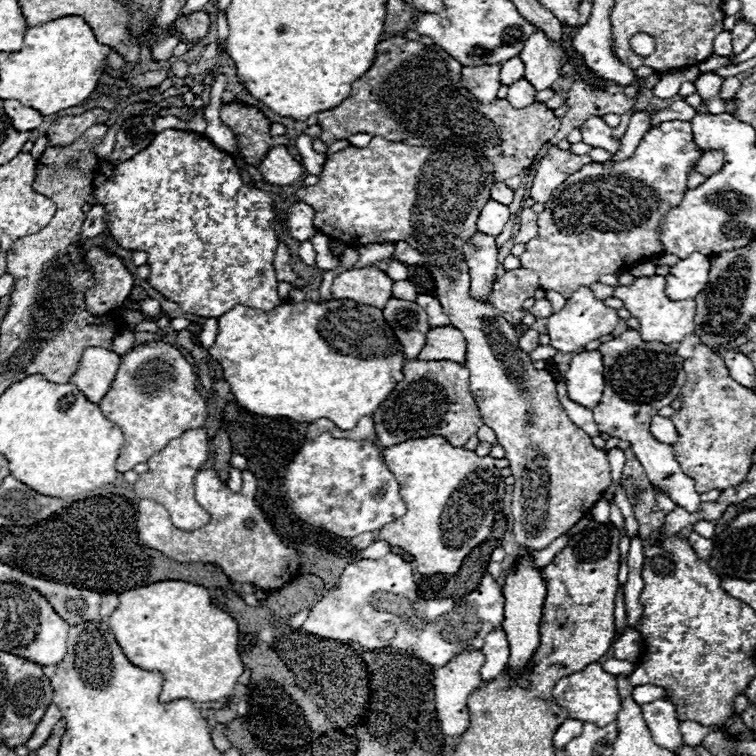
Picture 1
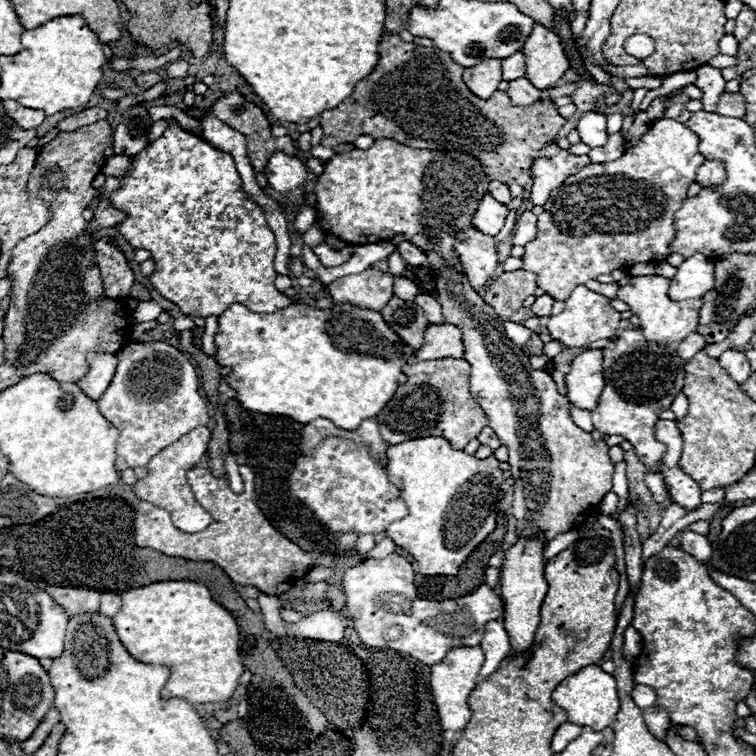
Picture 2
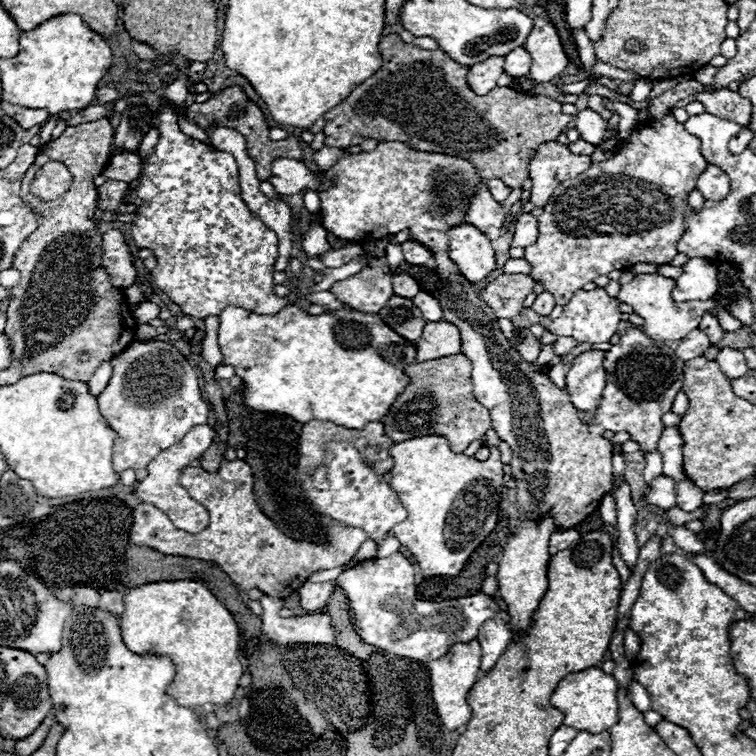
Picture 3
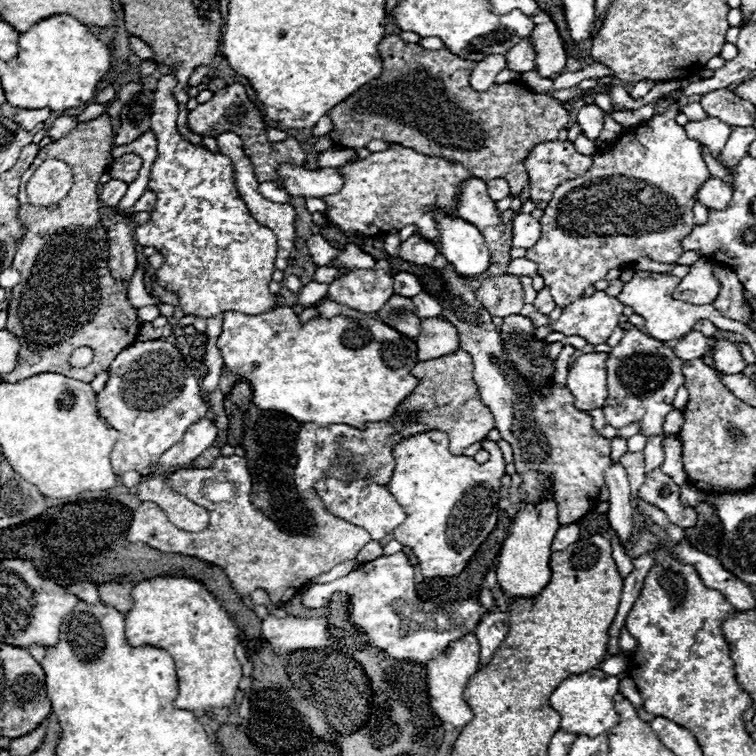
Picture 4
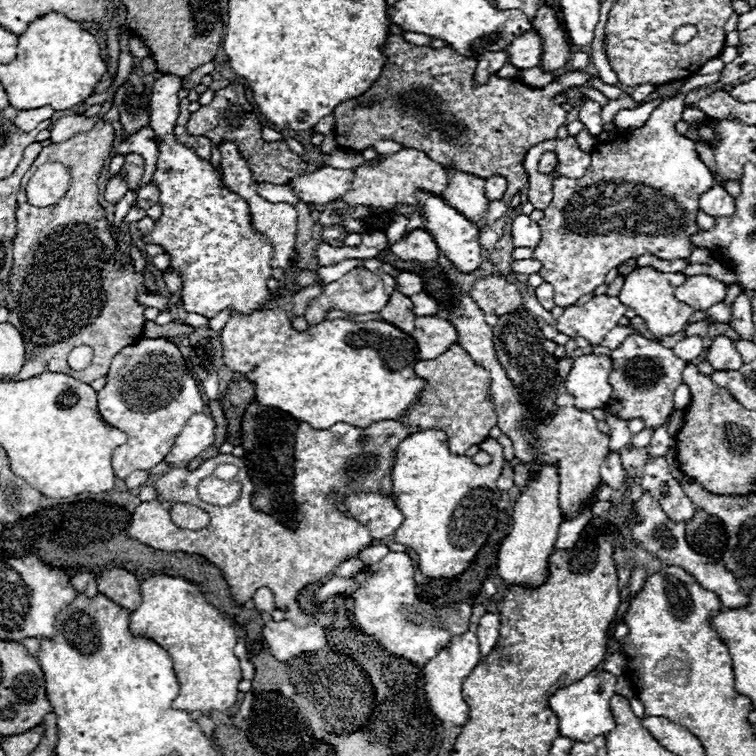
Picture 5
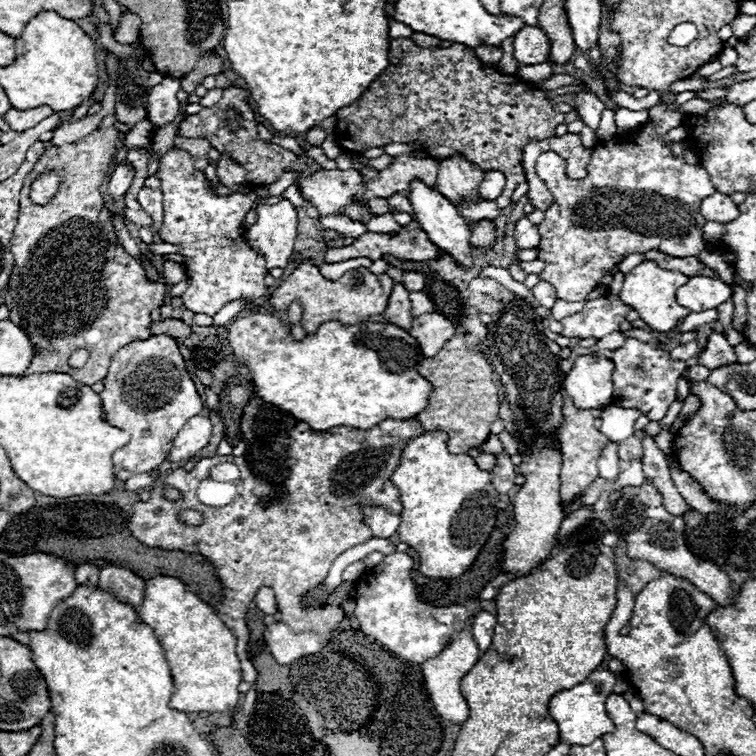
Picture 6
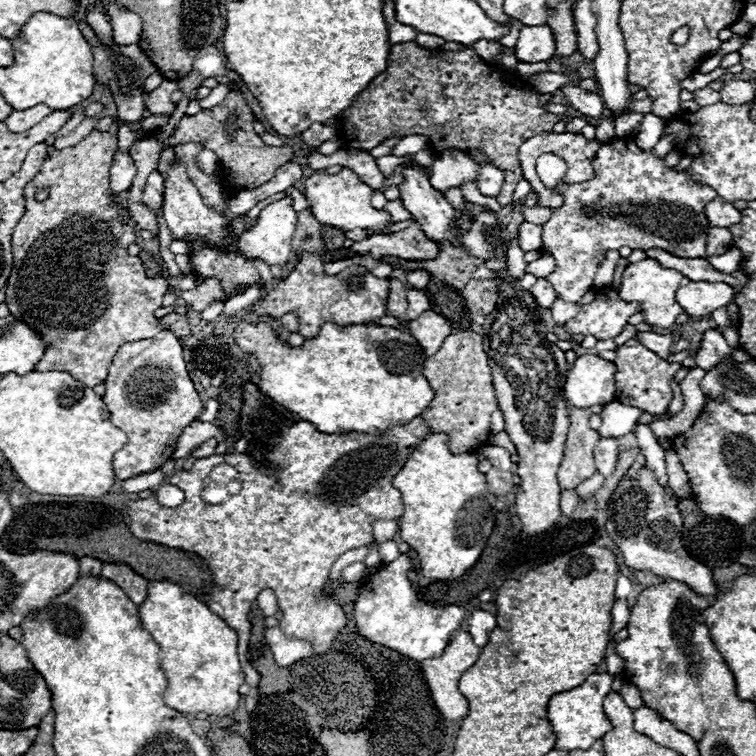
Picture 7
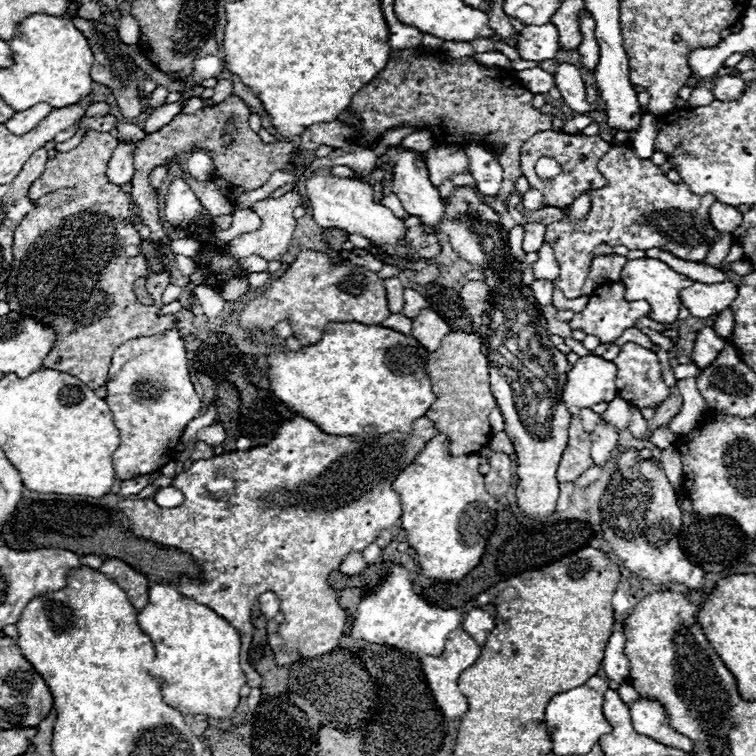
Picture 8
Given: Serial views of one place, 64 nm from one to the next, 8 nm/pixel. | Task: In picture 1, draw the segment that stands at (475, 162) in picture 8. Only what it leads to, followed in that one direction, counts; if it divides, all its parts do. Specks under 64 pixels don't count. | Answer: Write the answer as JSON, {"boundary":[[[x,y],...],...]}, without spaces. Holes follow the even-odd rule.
{"boundary":[[[496,182],[496,184],[492,184],[492,188],[490,188],[490,192],[492,192],[492,200],[498,200],[500,204],[510,204],[512,200],[514,200],[514,190],[510,190],[506,184],[502,184],[502,182]]]}

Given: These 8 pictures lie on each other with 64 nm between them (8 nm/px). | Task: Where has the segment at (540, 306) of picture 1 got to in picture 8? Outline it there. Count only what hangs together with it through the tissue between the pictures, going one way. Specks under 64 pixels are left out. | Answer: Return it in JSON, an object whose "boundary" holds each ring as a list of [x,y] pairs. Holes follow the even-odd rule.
{"boundary":[[[536,280],[530,288],[532,288],[532,292],[534,292],[534,296],[536,296],[540,306],[552,306],[554,284],[550,280]]]}

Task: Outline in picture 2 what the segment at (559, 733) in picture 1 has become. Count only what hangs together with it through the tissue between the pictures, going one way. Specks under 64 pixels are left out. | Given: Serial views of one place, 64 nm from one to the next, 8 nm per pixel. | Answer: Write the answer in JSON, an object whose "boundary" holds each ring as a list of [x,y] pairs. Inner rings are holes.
{"boundary":[[[564,722],[552,736],[552,752],[554,754],[562,752],[576,736],[580,736],[580,732],[582,732],[582,726],[572,724],[572,722]]]}

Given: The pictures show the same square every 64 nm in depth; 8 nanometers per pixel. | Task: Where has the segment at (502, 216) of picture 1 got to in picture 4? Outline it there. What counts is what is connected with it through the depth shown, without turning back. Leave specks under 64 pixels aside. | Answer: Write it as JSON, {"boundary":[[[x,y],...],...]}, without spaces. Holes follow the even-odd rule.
{"boundary":[[[480,178],[464,182],[458,202],[458,214],[478,230],[484,230],[486,226],[498,226],[502,222],[500,214],[496,212],[496,202],[490,200],[488,188]]]}

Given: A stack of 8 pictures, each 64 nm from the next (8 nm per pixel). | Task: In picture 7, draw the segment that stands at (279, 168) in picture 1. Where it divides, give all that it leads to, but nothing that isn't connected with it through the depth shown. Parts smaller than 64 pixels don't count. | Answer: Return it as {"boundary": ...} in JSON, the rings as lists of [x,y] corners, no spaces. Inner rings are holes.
{"boundary":[[[344,168],[338,174],[326,174],[326,172],[316,172],[304,182],[304,194],[312,206],[314,218],[320,224],[328,226],[342,226],[342,228],[376,228],[376,226],[386,226],[392,222],[390,214],[386,210],[376,210],[370,204],[372,188],[364,184],[352,170]]]}

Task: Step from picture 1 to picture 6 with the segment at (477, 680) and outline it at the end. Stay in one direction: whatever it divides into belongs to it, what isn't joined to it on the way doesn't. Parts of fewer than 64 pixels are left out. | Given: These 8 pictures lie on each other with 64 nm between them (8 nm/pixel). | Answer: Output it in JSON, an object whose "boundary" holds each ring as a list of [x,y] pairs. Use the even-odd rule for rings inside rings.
{"boundary":[[[462,630],[452,636],[450,644],[444,648],[444,652],[440,652],[440,656],[422,664],[426,692],[428,692],[430,702],[434,704],[434,710],[438,712],[440,718],[450,720],[454,724],[462,724],[468,720],[468,704],[466,704],[464,696],[460,694],[460,682],[472,670],[472,666],[478,662],[478,658],[480,658],[480,650],[478,650],[478,644],[476,644],[472,632]]]}

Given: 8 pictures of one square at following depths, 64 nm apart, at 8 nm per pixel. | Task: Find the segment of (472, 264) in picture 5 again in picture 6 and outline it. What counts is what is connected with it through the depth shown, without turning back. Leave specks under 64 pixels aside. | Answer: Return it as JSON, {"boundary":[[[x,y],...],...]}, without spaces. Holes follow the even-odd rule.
{"boundary":[[[420,180],[412,182],[412,194],[410,194],[410,204],[414,208],[416,220],[420,222],[420,228],[424,232],[428,232],[430,240],[442,250],[448,252],[456,264],[460,264],[462,268],[470,268],[474,266],[474,246],[470,244],[470,236],[472,236],[472,226],[458,214],[456,206],[450,204],[448,198],[444,198],[440,192],[424,186]]]}

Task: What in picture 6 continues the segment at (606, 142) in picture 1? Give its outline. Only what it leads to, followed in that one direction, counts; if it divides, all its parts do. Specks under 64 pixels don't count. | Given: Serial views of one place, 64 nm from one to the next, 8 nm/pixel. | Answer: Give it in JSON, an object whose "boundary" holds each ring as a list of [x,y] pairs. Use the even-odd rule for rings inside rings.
{"boundary":[[[586,92],[574,94],[574,100],[576,100],[576,112],[580,114],[580,120],[596,132],[600,126],[600,114],[604,110],[604,102],[598,96]]]}

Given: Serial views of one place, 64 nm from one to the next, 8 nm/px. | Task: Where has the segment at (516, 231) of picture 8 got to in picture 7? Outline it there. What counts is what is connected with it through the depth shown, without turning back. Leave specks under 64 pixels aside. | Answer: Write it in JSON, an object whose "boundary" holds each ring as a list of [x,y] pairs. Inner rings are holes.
{"boundary":[[[518,238],[512,242],[512,246],[508,248],[508,274],[514,278],[514,280],[522,280],[522,276],[526,274],[524,272],[526,268],[526,262],[524,262],[524,252],[518,244]]]}

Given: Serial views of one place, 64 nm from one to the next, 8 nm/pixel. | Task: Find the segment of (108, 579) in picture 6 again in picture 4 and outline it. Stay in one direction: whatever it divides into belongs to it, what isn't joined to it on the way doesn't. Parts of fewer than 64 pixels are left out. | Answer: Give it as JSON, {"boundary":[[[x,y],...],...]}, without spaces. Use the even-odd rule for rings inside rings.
{"boundary":[[[114,582],[114,584],[100,584],[100,602],[106,606],[116,608],[118,612],[126,614],[128,608],[132,608],[132,598],[130,598],[132,584],[130,582]]]}

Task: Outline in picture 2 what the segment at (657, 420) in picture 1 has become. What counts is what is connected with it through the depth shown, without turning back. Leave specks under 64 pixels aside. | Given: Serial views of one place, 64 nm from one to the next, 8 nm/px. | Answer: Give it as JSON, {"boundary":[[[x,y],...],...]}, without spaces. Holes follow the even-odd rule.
{"boundary":[[[660,418],[660,422],[656,424],[656,438],[668,446],[666,462],[676,462],[680,458],[680,446],[682,446],[682,438],[676,422]]]}

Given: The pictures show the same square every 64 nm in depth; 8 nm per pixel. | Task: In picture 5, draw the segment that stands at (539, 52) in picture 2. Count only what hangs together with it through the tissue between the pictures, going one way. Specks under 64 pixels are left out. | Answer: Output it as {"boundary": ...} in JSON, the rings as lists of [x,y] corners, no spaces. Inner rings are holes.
{"boundary":[[[542,6],[536,12],[532,24],[536,34],[542,38],[542,58],[540,58],[542,70],[554,72],[564,68],[570,54],[570,42],[560,22],[556,20],[554,10],[550,6]]]}

